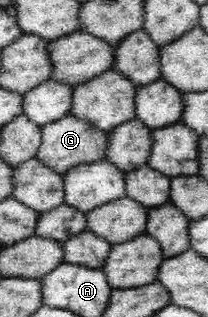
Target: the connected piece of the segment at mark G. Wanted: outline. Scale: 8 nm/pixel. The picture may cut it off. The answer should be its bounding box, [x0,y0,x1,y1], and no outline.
[36,114,107,174]

